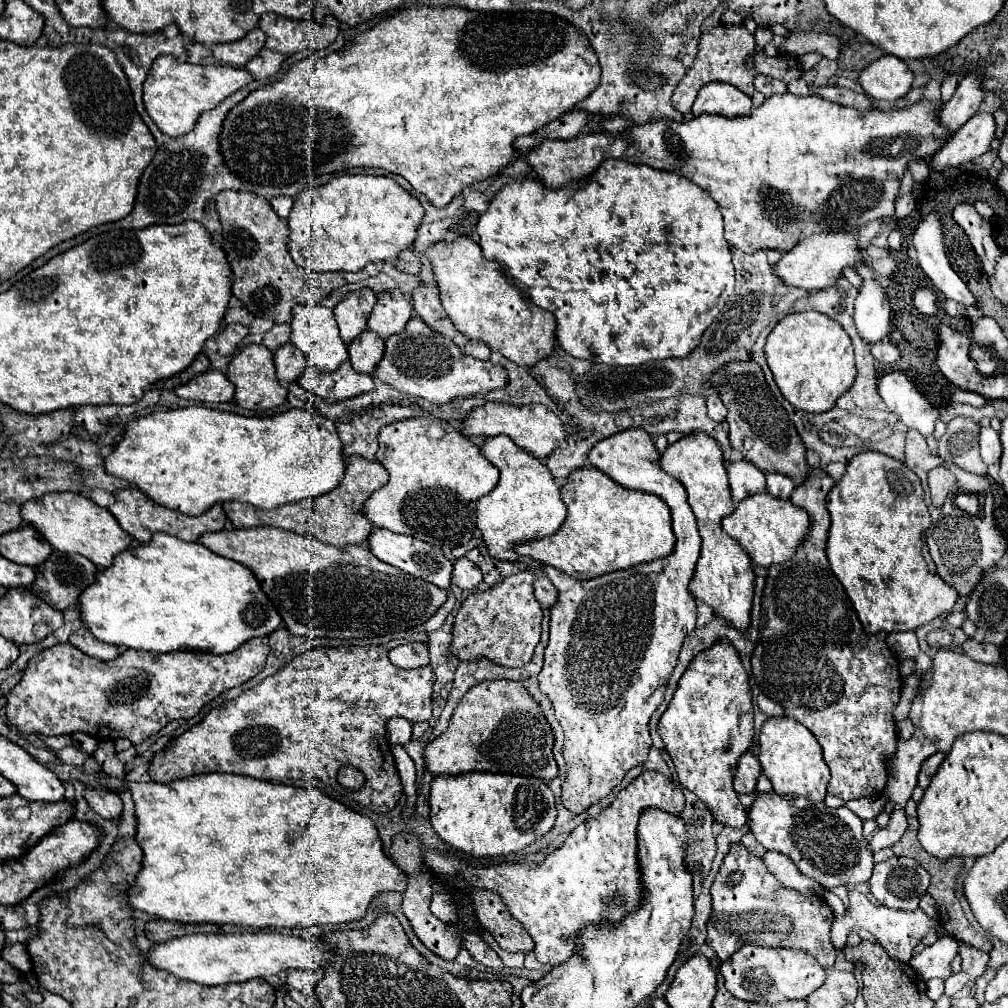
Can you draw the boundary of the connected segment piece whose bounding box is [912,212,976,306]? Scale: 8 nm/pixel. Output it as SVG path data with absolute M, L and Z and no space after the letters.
M930 212L920 220L912 234L912 246L918 254L920 268L934 282L934 286L946 296L966 306L976 304L968 286L960 280L960 276L952 270L946 254L944 254L944 228L936 212Z

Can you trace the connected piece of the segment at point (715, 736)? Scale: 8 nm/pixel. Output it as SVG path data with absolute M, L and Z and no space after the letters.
M722 638L694 656L658 722L658 734L676 766L680 784L704 802L716 822L734 830L740 830L748 822L748 812L740 804L732 780L738 758L752 744L752 718L748 674L744 672L736 648L730 640Z

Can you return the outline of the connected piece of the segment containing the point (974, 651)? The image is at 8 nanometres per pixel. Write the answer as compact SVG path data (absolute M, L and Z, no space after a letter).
M968 640L962 644L962 652L966 656L970 656L976 662L982 664L998 664L1000 662L1000 650L994 644L984 644L984 642L976 642L976 640Z

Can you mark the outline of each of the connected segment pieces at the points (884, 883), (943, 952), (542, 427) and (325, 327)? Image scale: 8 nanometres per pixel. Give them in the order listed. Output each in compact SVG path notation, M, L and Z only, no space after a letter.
M894 856L874 864L870 878L872 896L886 908L916 910L920 898L928 890L928 872L914 860Z
M940 936L932 946L912 958L912 968L924 978L948 980L952 976L950 962L958 954L958 942L950 936Z
M486 402L484 406L478 406L466 414L466 418L460 424L460 432L464 436L482 436L490 438L496 434L506 434L512 438L512 442L530 454L534 454L538 460L544 460L560 440L564 440L566 432L560 422L560 418L542 404L526 404L526 406L514 406L508 402Z
M296 304L292 308L292 322L290 322L292 334L290 342L304 352L304 356L320 370L320 372L334 372L340 364L348 360L346 344L340 340L338 326L334 320L334 312L330 308L318 306L318 304Z

